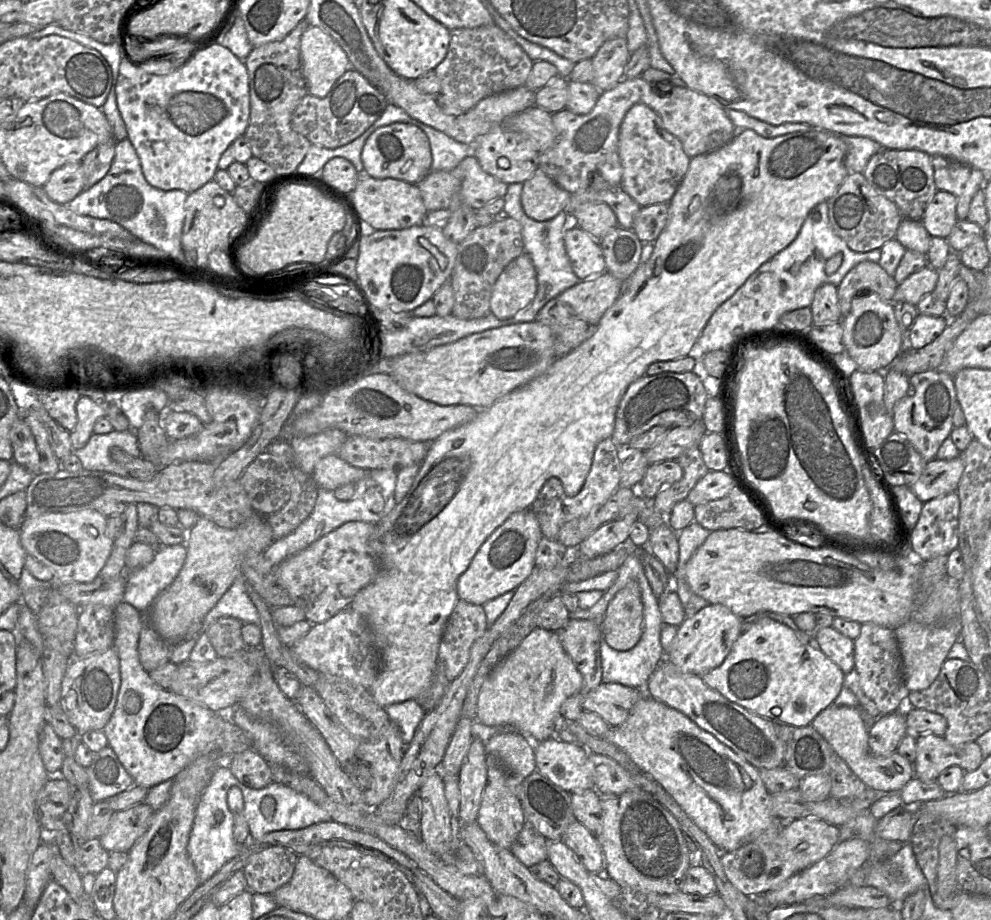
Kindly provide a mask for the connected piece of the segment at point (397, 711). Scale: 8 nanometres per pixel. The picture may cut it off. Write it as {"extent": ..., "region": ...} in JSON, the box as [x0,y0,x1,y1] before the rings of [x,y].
{"extent":[385,700,425,745],"region":[[[406,700],[394,703],[385,708],[392,723],[398,727],[403,742],[407,745],[415,734],[415,731],[425,716],[424,709],[414,700]]]}

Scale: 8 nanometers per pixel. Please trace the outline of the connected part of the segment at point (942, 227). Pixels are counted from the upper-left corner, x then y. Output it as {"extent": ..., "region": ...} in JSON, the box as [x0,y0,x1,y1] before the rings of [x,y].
{"extent":[922,190,957,238],"region":[[[937,190],[927,206],[922,223],[931,237],[948,238],[957,223],[956,197]]]}

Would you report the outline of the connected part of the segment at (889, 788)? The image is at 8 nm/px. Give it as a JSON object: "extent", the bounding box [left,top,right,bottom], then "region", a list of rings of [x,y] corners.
{"extent":[811,704,915,793],"region":[[[832,704],[821,711],[811,725],[867,786],[885,793],[899,792],[915,777],[913,764],[898,752],[888,756],[875,756],[871,753],[868,743],[869,730],[856,709]]]}

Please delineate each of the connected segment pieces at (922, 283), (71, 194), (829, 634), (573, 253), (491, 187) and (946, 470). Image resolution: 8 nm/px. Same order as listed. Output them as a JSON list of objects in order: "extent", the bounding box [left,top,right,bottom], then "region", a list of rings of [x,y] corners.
[{"extent":[892,265,938,306],"region":[[[927,265],[898,284],[892,302],[907,302],[917,306],[926,294],[932,293],[938,280],[938,270]]]},{"extent":[43,163,85,204],"region":[[[68,163],[56,169],[43,188],[52,201],[69,204],[85,190],[82,163]]]},{"extent":[817,627,854,674],"region":[[[830,627],[817,628],[817,647],[847,674],[854,666],[854,641]]]},{"extent":[565,227,606,280],"region":[[[580,227],[565,233],[565,249],[572,269],[579,280],[585,280],[606,271],[606,263],[599,241]]]},{"extent":[416,155,509,211],"region":[[[473,155],[465,157],[451,170],[430,171],[418,184],[416,184],[424,206],[427,211],[448,209],[451,206],[453,196],[458,193],[464,203],[473,210],[479,210],[494,199],[503,198],[509,184],[499,181],[486,173],[477,158]]]},{"extent":[908,456,964,503],"region":[[[960,456],[951,460],[933,459],[926,463],[920,477],[908,487],[925,503],[955,492],[963,471],[964,463]]]}]

